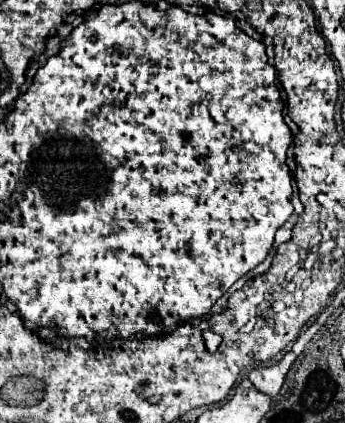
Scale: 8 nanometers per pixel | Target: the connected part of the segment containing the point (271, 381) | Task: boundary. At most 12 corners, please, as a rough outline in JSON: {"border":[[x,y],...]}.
{"border":[[296,354],[250,370],[248,378],[264,394],[276,396]]}

